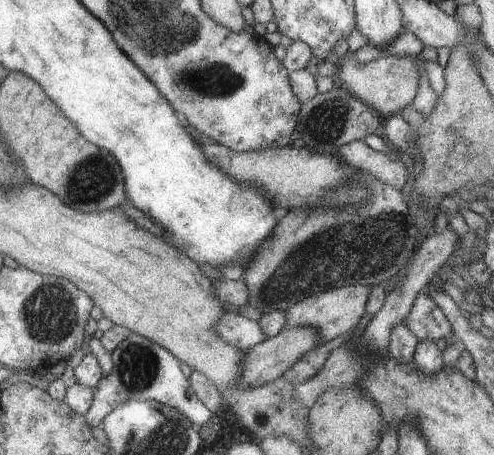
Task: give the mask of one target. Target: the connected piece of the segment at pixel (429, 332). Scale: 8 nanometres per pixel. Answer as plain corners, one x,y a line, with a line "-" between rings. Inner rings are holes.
425,292
417,295
408,315
405,325
409,327
409,331
415,335
418,341
429,339
436,343
440,339
447,340
451,335
455,335
445,313

